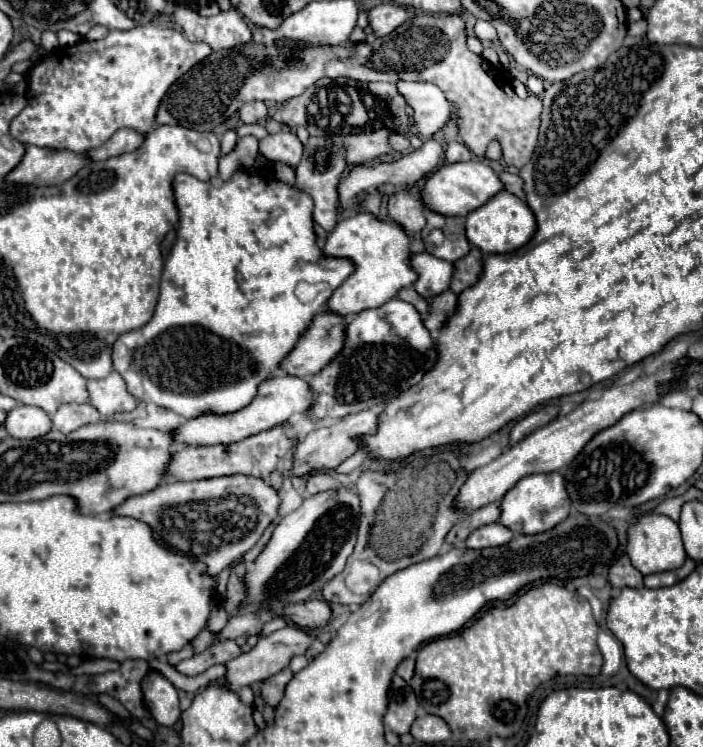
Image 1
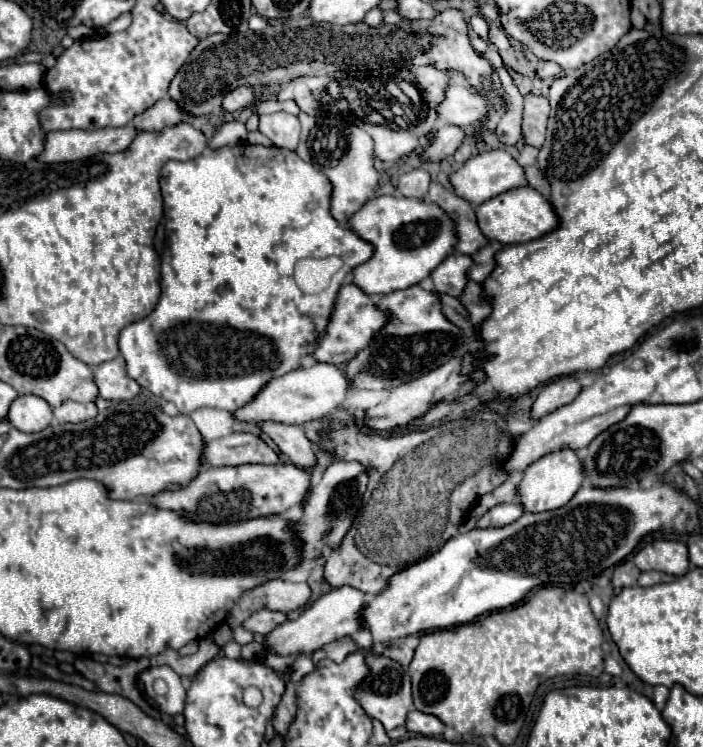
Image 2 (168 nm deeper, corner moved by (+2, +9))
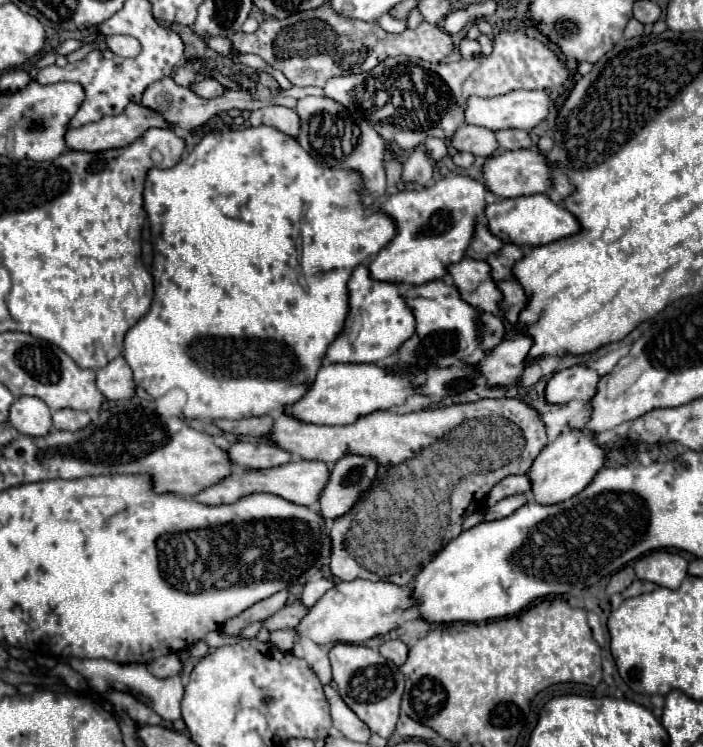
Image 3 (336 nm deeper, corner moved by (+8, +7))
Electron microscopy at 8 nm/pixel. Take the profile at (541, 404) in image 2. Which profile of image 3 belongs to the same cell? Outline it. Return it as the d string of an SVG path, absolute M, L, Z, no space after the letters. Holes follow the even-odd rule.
M571 366L561 370L547 384L547 402L567 404L571 400L589 400L595 396L599 380L601 376L589 366Z

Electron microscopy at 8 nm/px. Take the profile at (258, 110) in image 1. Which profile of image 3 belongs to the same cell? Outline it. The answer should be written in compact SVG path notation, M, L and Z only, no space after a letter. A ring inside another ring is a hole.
M211 78L193 82L193 84L189 86L189 90L195 92L197 96L201 96L201 98L215 98L215 96L221 96L221 94L225 92L225 88L223 88L217 80L211 80Z

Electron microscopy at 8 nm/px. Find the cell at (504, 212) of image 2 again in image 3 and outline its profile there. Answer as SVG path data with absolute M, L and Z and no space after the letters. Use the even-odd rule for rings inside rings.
M531 194L519 198L507 198L497 204L489 204L485 210L489 220L489 230L497 234L503 242L513 242L517 246L543 246L567 236L573 236L581 230L577 218L563 206L555 204L547 194Z

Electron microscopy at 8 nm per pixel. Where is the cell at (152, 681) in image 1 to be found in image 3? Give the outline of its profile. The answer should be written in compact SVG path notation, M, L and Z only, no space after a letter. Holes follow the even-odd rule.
M69 658L63 660L67 662L75 672L79 672L83 678L89 680L89 686L93 690L97 690L99 694L111 692L113 690L131 690L137 696L141 696L163 720L167 722L175 722L177 718L181 718L181 698L183 698L183 684L179 676L171 676L171 678L155 678L147 672L147 668L143 664L117 664L111 660L89 660L89 658Z

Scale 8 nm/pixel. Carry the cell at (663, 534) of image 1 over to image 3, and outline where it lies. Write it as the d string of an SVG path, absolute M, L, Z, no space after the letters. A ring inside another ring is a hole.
M655 550L635 562L635 574L639 580L653 582L663 588L677 590L687 576L687 560L681 554Z

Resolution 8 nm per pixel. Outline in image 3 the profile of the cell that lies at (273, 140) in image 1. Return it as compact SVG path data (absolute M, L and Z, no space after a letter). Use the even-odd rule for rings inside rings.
M267 106L267 108L253 110L249 122L251 126L261 126L261 124L273 126L289 136L299 134L299 116L293 108L285 108L285 106Z

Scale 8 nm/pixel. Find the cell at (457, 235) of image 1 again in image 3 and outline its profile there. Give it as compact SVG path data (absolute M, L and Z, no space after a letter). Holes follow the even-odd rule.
M481 216L477 220L477 234L467 250L467 256L473 260L487 260L487 256L499 252L501 246L503 246L503 240L491 234L491 230L487 228L487 218Z

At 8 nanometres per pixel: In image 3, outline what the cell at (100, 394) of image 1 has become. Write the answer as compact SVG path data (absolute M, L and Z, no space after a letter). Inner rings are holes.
M117 356L105 368L97 370L97 388L103 392L107 400L123 400L135 396L133 372L123 356ZM131 382L131 392L129 392Z

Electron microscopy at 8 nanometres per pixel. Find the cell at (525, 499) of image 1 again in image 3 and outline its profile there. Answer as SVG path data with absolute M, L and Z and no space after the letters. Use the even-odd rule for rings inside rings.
M567 428L563 430L551 444L541 450L541 454L535 458L529 478L533 482L533 494L535 502L539 504L553 504L563 502L585 490L595 474L603 468L607 458L607 448L595 442L595 434L583 428Z

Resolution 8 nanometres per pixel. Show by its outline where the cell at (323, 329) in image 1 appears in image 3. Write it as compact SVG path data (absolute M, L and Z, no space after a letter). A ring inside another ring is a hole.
M365 264L357 266L351 274L349 304L351 310L345 320L345 328L327 350L329 362L381 362L393 356L403 342L415 334L415 316L399 294L399 284L373 280Z

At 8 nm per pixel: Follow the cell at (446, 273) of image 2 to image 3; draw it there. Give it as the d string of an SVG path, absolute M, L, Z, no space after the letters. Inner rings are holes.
M465 256L459 264L449 266L449 274L453 276L453 284L461 290L465 302L477 306L483 312L503 316L499 308L503 294L499 284L491 278L491 266L487 262Z

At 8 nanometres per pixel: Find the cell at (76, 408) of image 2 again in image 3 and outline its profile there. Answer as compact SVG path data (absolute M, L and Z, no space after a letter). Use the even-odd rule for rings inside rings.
M57 410L53 412L53 428L55 430L69 430L69 432L77 432L81 428L85 428L91 422L87 412L79 412L79 410Z

